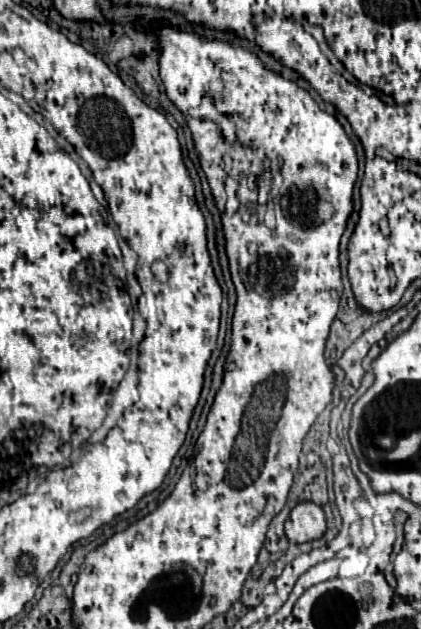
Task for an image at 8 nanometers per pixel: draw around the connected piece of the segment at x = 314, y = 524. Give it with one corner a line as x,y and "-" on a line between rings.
300,502
290,512
290,522
286,522
286,536
290,542
312,542
322,538
326,532
324,510
314,502

